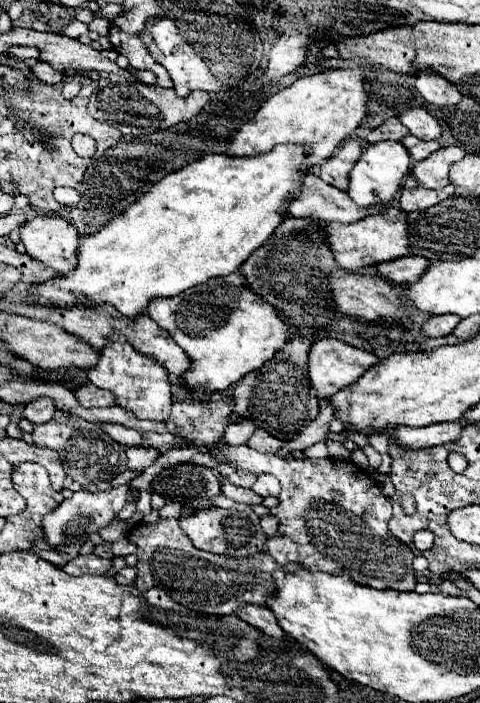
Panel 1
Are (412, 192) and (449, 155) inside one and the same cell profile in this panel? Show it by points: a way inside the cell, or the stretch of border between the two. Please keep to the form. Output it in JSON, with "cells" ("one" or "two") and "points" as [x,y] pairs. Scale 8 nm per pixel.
{"cells":"two","points":[[409,176],[411,178],[414,178],[418,183],[421,183],[423,186],[426,186],[427,188],[441,189],[445,186],[450,185]]}

